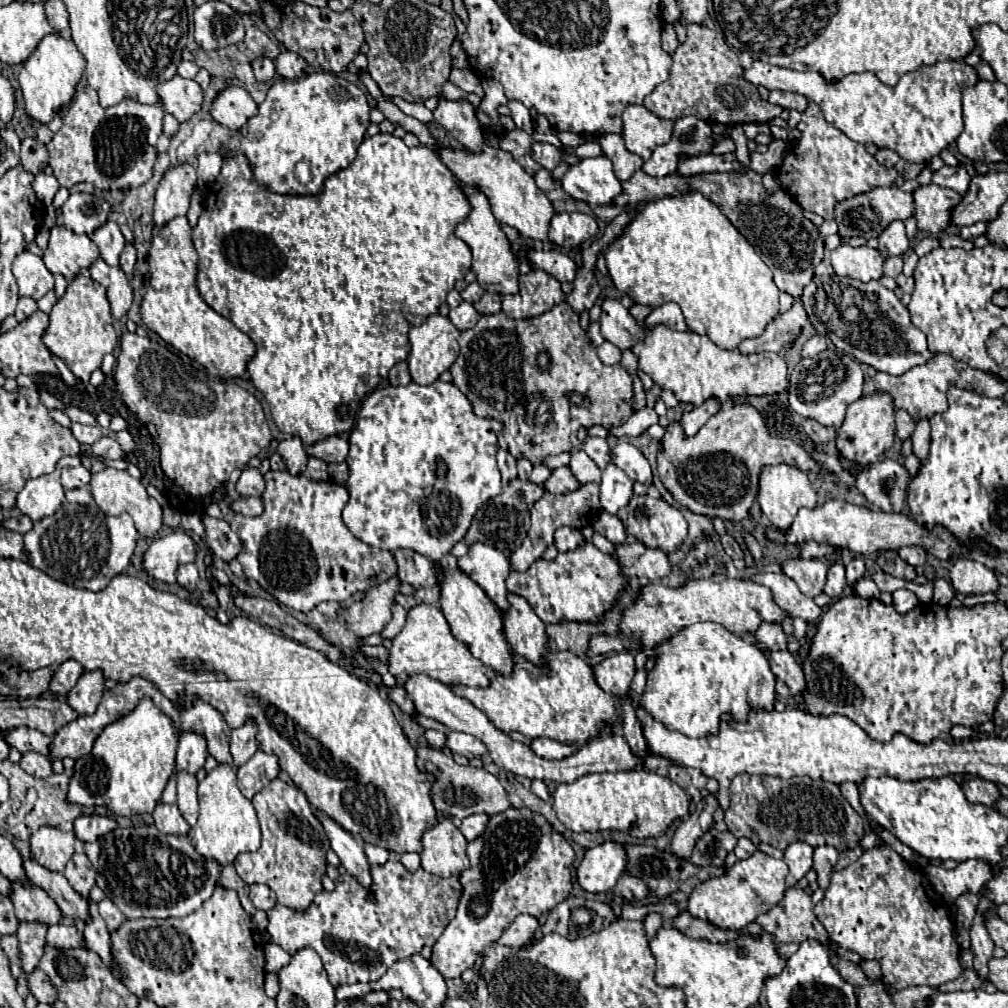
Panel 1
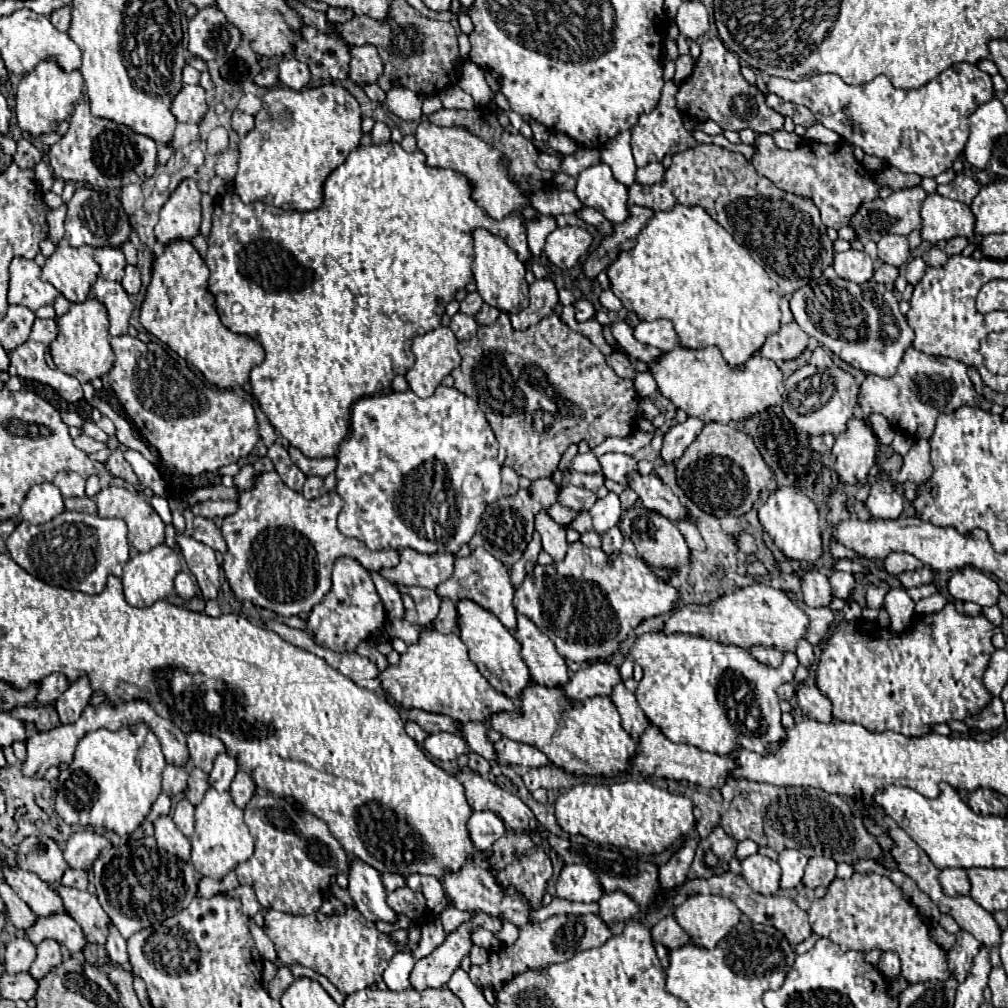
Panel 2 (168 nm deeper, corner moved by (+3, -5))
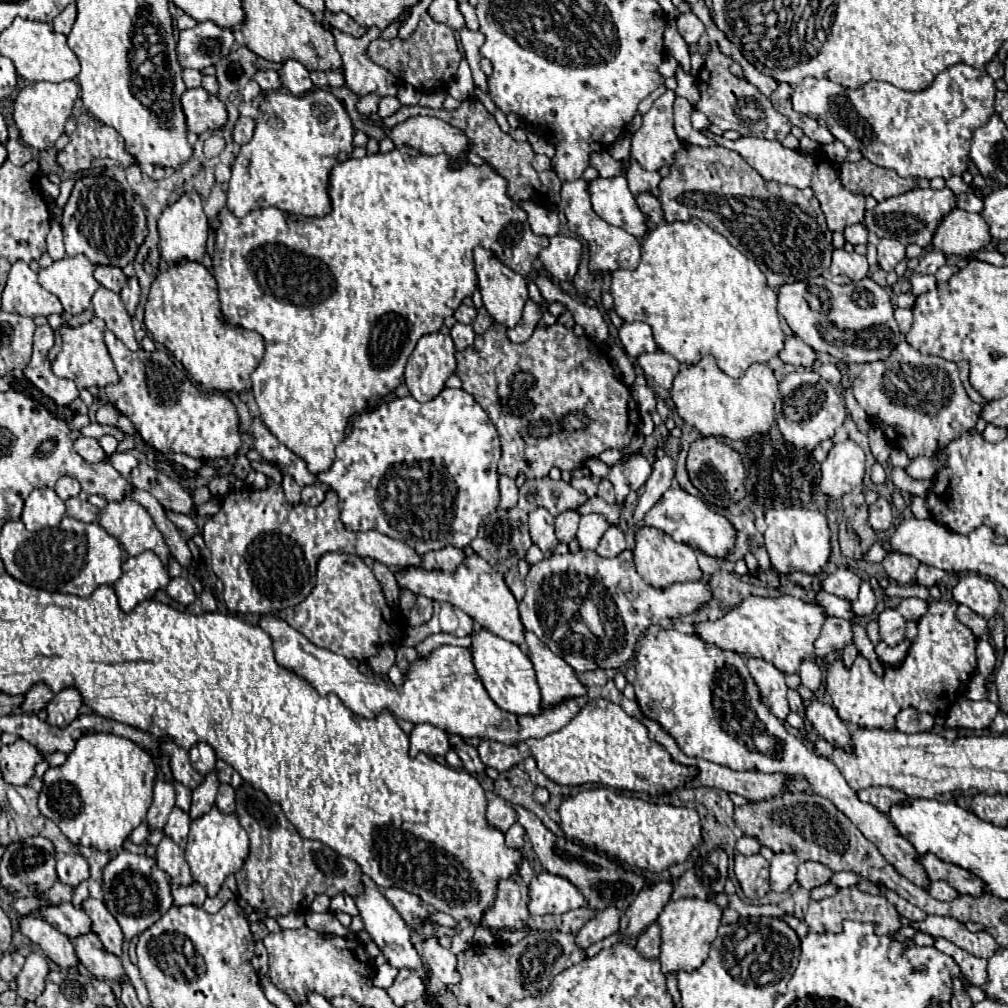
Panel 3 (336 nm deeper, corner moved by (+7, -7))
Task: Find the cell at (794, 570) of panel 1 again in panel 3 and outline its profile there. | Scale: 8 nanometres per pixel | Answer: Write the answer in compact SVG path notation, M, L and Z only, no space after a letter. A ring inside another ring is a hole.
M822 588L816 592L816 602L824 610L826 616L838 616L838 618L846 618L846 620L854 618L854 612L850 610L848 600L842 600L842 598L838 598L838 596L822 590Z

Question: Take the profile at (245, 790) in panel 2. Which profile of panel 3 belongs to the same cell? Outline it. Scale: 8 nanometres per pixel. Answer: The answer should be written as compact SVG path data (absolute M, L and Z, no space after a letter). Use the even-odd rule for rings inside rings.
M220 784L218 788L218 800L216 800L216 806L224 812L224 814L232 814L234 812L234 806L236 806L236 794L234 794L234 788L230 784Z

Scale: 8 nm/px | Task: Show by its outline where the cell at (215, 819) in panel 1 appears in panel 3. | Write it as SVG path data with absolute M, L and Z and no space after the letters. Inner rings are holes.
M216 806L210 808L208 814L194 818L190 822L190 836L186 846L186 862L190 864L192 876L198 884L202 884L208 896L216 896L224 878L228 874L236 874L248 856L248 834L238 824L236 814L224 814Z

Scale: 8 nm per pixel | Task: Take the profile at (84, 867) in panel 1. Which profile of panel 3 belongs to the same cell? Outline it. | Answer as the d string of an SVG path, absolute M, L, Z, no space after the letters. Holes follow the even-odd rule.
M56 882L50 890L48 890L48 896L50 896L50 902L52 904L60 904L60 902L72 902L72 896L74 896L74 886L70 884L64 884L64 882Z

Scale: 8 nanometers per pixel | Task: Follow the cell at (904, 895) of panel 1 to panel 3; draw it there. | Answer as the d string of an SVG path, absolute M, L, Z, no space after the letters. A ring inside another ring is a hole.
M850 886L850 888L842 888L838 890L834 896L830 898L824 898L820 902L810 902L810 908L804 916L806 924L810 926L812 932L816 934L822 934L824 932L832 932L832 934L838 934L842 932L842 922L844 920L856 920L856 922L872 922L876 926L876 934L878 936L888 936L888 934L894 934L896 930L900 930L902 922L900 922L900 916L898 916L898 910L888 902L886 896L882 894L868 894L864 890L860 890L858 886Z

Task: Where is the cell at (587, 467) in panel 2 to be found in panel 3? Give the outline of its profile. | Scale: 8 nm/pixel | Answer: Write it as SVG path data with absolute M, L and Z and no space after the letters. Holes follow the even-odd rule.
M598 458L586 460L584 466L590 470L592 476L598 476L598 478L606 478L606 476L608 476L608 466L606 466L602 460L598 460Z

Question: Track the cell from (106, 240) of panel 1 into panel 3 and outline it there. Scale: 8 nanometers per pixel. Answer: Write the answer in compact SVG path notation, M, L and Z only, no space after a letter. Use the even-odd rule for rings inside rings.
M96 266L94 268L94 278L106 286L108 290L112 292L120 292L122 290L122 284L126 284L126 276L122 272L122 268L118 266Z

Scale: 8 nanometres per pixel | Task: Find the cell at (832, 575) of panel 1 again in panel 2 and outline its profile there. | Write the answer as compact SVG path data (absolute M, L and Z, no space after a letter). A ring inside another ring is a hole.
M832 572L830 574L830 586L832 586L832 592L836 598L850 598L856 582L854 582L854 576L850 572Z

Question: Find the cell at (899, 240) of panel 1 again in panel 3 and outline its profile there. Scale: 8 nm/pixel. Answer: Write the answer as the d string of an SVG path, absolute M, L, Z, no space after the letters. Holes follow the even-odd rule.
M882 238L878 242L878 264L882 270L894 270L894 266L898 262L902 262L906 256L904 256L904 246L894 240L894 238Z

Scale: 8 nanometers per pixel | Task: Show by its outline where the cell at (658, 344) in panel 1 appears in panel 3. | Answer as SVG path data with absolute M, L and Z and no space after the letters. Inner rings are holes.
M704 356L700 362L680 368L680 372L676 374L674 384L670 388L670 396L672 396L672 402L674 402L680 418L686 424L694 426L702 436L716 434L716 436L724 436L724 438L732 438L732 440L742 440L752 434L766 432L766 428L772 426L774 402L778 398L778 380L766 364L752 364L742 378L730 378L716 366L714 356Z

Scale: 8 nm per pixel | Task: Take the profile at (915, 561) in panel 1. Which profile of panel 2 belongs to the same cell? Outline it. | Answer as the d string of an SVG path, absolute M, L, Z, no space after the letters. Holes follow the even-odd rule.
M892 552L884 560L884 568L886 568L886 572L890 576L898 576L898 574L908 572L908 570L918 570L922 566L924 564L918 558L914 558L912 554L908 554L908 552Z

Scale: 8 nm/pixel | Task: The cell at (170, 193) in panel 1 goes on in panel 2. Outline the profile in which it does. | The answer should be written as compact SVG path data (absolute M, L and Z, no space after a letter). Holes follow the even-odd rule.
M182 180L182 184L172 192L160 210L160 220L154 230L164 246L174 240L190 242L200 234L200 196L202 194L194 180Z

